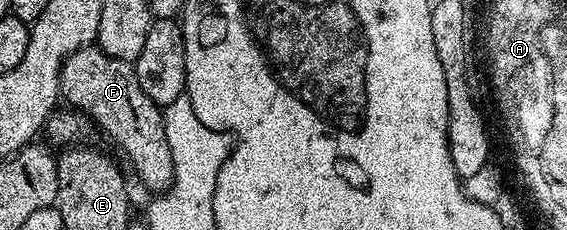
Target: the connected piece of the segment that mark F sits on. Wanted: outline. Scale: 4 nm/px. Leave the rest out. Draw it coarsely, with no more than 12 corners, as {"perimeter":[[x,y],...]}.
{"perimeter":[[97,45],[62,62],[60,95],[106,130],[150,193],[172,149],[134,65]]}

